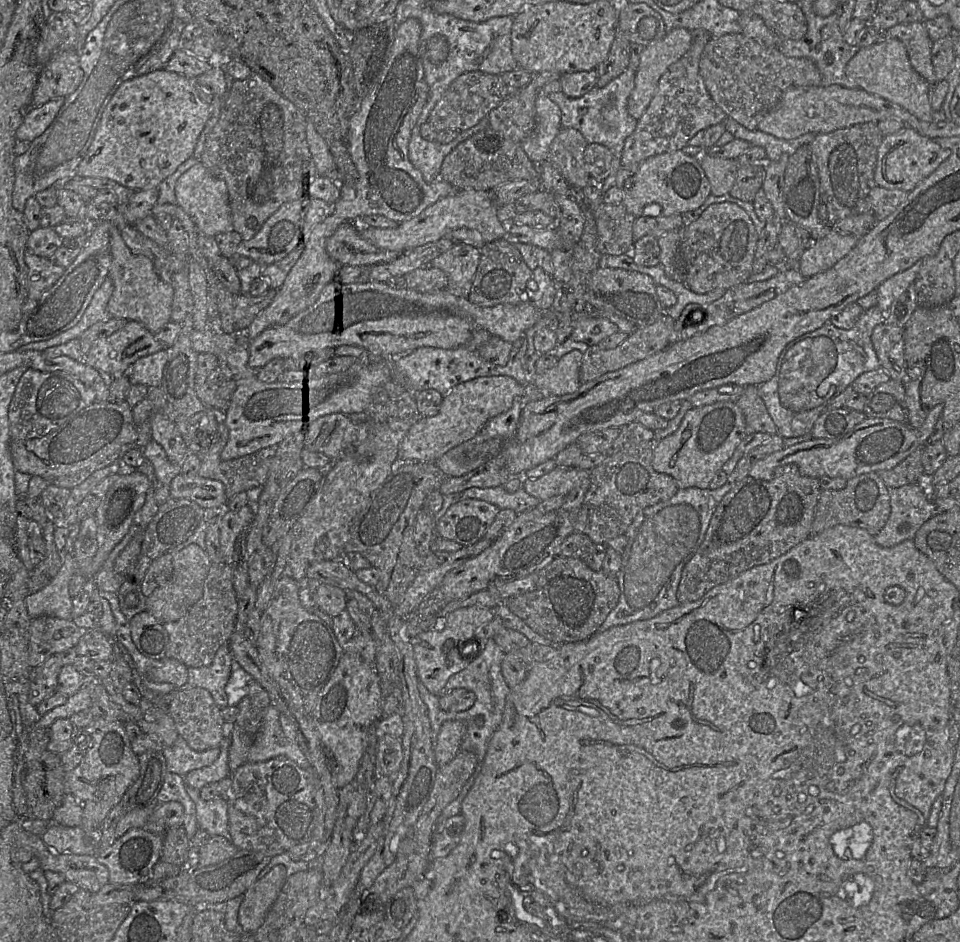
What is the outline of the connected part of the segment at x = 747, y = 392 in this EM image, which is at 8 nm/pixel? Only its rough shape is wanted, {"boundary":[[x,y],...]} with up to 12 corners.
{"boundary":[[744,387],[736,401],[746,422],[746,434],[778,435],[759,394]]}

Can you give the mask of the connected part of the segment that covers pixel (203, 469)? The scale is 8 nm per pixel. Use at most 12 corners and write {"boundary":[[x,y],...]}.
{"boundary":[[223,421],[208,448],[195,453],[199,476],[218,480],[227,500],[262,487],[275,448],[221,459],[228,440]]}

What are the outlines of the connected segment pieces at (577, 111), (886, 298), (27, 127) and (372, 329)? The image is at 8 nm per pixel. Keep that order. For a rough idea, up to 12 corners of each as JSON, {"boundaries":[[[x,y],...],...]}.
{"boundaries":[[[630,43],[627,69],[579,98],[547,95],[561,127],[611,151],[602,194],[615,185],[625,140],[639,119],[627,102],[645,47]],[[923,260],[877,287],[877,307],[887,313],[914,283]],[[66,97],[30,107],[16,130],[32,142],[50,126]],[[333,280],[247,342],[248,365],[345,345],[394,359],[513,343],[544,311]]]}

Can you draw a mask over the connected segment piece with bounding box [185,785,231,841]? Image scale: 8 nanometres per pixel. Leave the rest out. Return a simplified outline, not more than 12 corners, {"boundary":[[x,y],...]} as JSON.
{"boundary":[[185,785],[196,806],[198,828],[231,841],[228,804],[205,801],[200,790]]}

